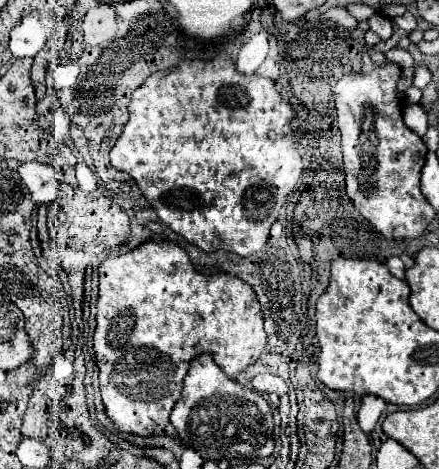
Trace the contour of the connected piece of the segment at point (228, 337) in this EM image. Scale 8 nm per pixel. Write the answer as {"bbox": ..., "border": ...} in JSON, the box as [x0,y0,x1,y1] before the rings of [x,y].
{"bbox":[94,241,266,437],"border":[[[146,241],[138,249],[116,259],[106,259],[100,265],[96,321],[94,353],[100,369],[100,395],[104,413],[118,431],[142,437],[164,433],[166,425],[170,423],[170,411],[180,399],[188,363],[196,355],[210,353],[216,365],[230,379],[236,379],[238,373],[242,373],[262,355],[266,345],[260,303],[252,287],[226,273],[206,279],[192,267],[188,253],[170,241]]]}

